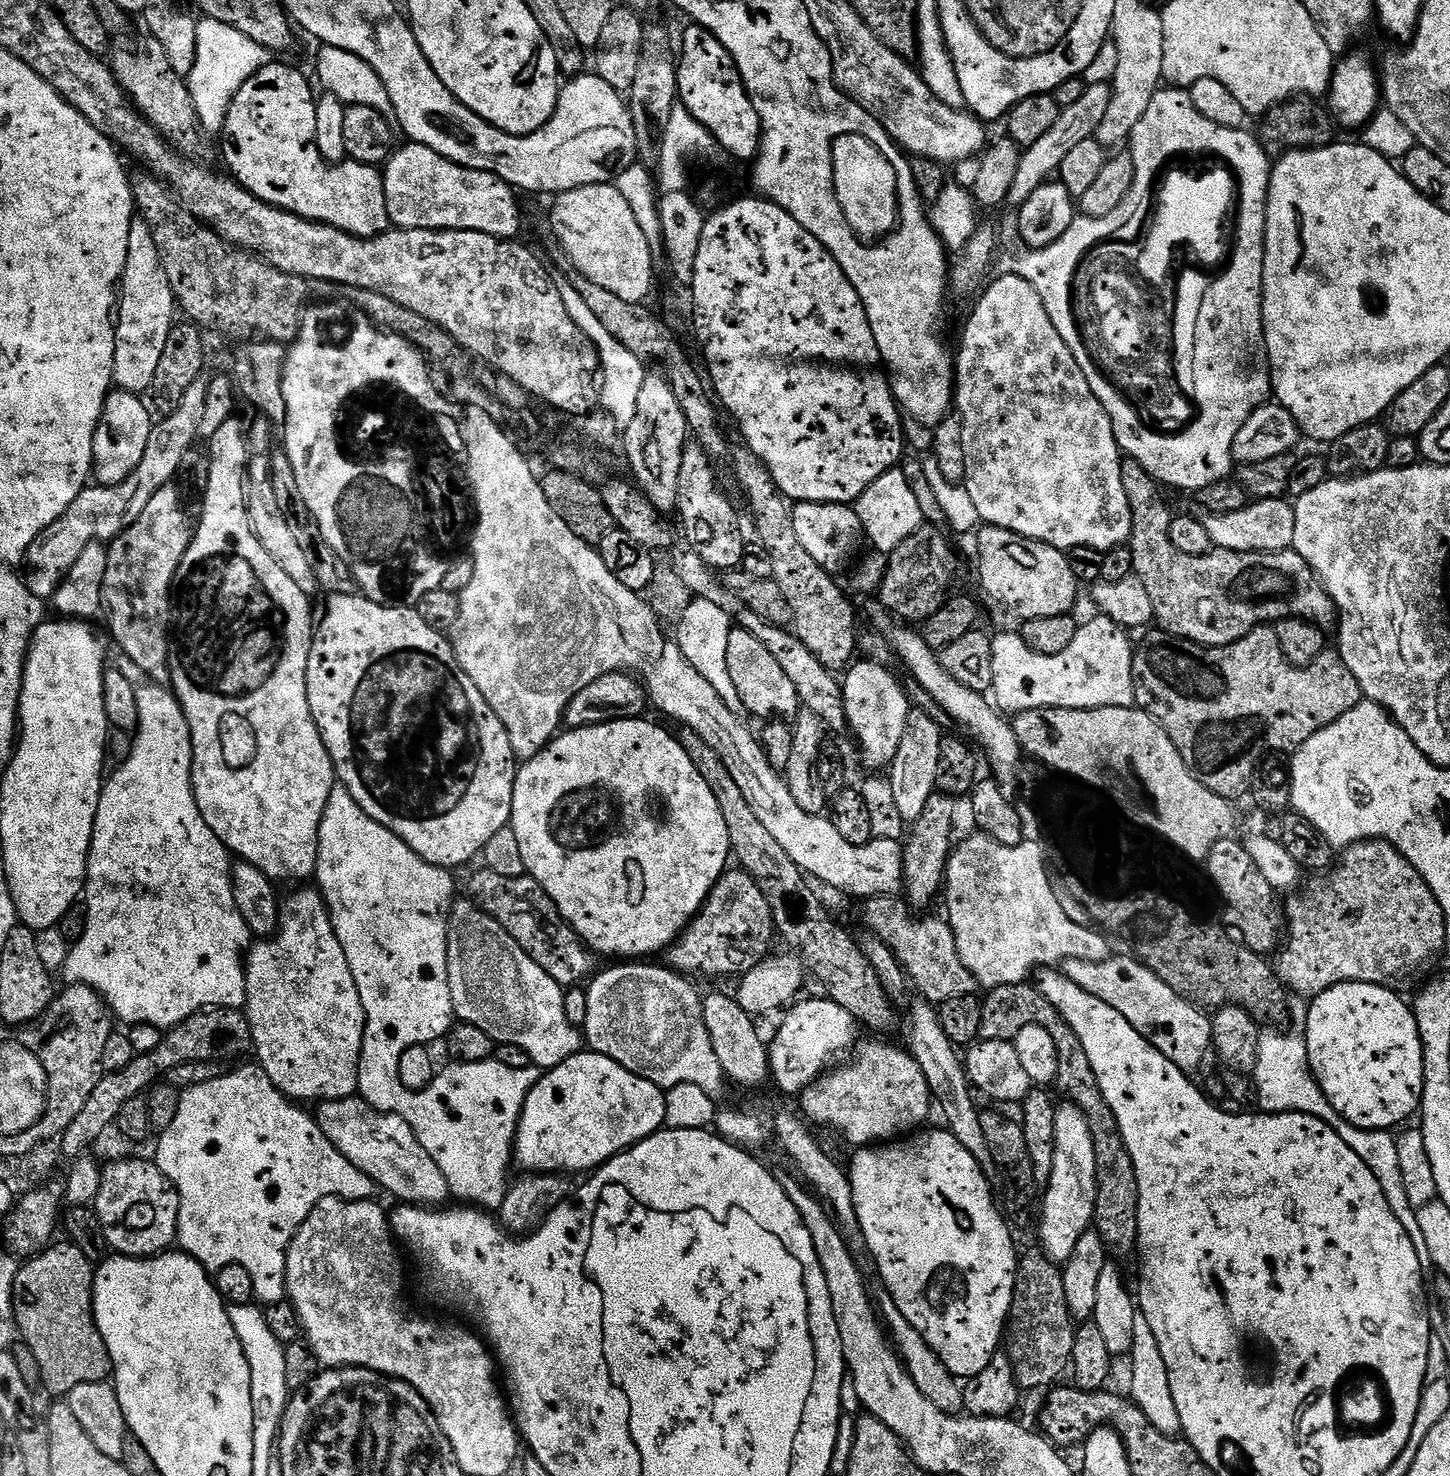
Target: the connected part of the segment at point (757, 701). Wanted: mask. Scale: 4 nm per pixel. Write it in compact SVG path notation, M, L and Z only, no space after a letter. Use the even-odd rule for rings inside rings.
M733 627L730 643L726 649L726 666L730 669L730 678L734 681L734 690L738 690L738 698L742 698L742 706L750 717L763 718L795 718L800 715L802 705L798 698L798 690L794 690L790 678L778 666L774 654L742 627Z

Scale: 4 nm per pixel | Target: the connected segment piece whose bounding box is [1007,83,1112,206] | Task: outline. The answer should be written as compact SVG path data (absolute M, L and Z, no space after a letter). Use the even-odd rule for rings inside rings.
M1111 83L1089 84L1085 87L1082 98L1078 98L1078 102L1074 102L1074 106L1060 109L1058 122L1054 122L1052 129L1044 137L1038 138L1038 142L1034 142L1034 146L1021 151L1018 172L1007 198L1009 205L1019 206L1028 201L1030 194L1034 194L1034 190L1038 190L1038 186L1045 184L1059 171L1066 154L1070 154L1070 150L1074 150L1074 146L1079 146L1081 142L1095 137L1098 126L1106 114L1106 106L1110 106L1111 97Z

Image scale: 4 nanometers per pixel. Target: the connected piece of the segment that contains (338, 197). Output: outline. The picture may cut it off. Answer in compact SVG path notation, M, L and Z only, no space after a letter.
M273 62L258 70L258 74L254 74L250 82L246 82L242 90L238 90L226 114L223 135L228 136L228 145L224 148L224 156L228 160L236 156L230 169L231 175L236 178L243 177L243 172L248 168L250 175L268 183L269 197L284 196L289 192L292 195L291 211L306 213L309 220L333 224L336 228L364 240L380 236L390 228L383 175L370 164L343 162L333 166L324 160L315 144L316 104L317 97L314 94L312 96L312 88L308 85L307 78L298 69Z

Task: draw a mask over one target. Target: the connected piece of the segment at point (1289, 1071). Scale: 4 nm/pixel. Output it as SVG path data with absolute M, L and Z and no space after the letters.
M1280 1030L1269 1032L1272 1032L1269 1036L1267 1033L1260 1037L1258 1066L1254 1073L1254 1096L1258 1104L1260 1100L1259 1111L1264 1114L1270 1112L1310 1114L1326 1122L1326 1126L1330 1126L1330 1130L1334 1130L1334 1134L1338 1134L1338 1138L1342 1138L1342 1142L1346 1142L1346 1146L1350 1146L1350 1150L1354 1150L1354 1154L1358 1154L1358 1158L1362 1158L1362 1162L1370 1166L1374 1178L1378 1178L1378 1186L1382 1186L1382 1194L1386 1194L1386 1202L1390 1202L1390 1210L1394 1210L1398 1222L1402 1222L1402 1230L1410 1234L1410 1242L1419 1245L1422 1230L1418 1227L1416 1209L1413 1208L1410 1198L1406 1198L1406 1186L1402 1186L1402 1168L1398 1166L1396 1136L1388 1130L1359 1128L1339 1116L1334 1106L1330 1106L1316 1077L1312 1075L1312 1067L1308 1061L1308 1047L1303 1035L1283 1036Z

